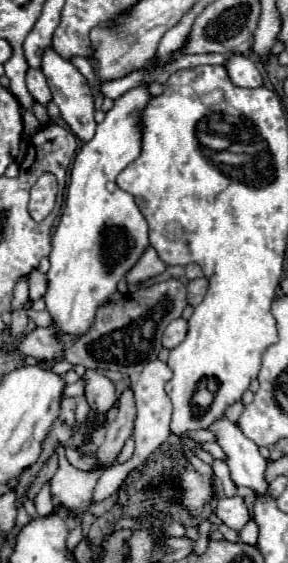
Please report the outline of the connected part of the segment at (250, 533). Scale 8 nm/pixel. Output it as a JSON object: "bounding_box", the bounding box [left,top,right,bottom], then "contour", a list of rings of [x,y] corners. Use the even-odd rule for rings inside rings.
{"bounding_box":[239,520,257,546],"contour":[[[253,520],[239,532],[239,540],[245,542],[245,544],[249,544],[249,546],[253,546],[257,542],[257,526],[255,526]]]}

